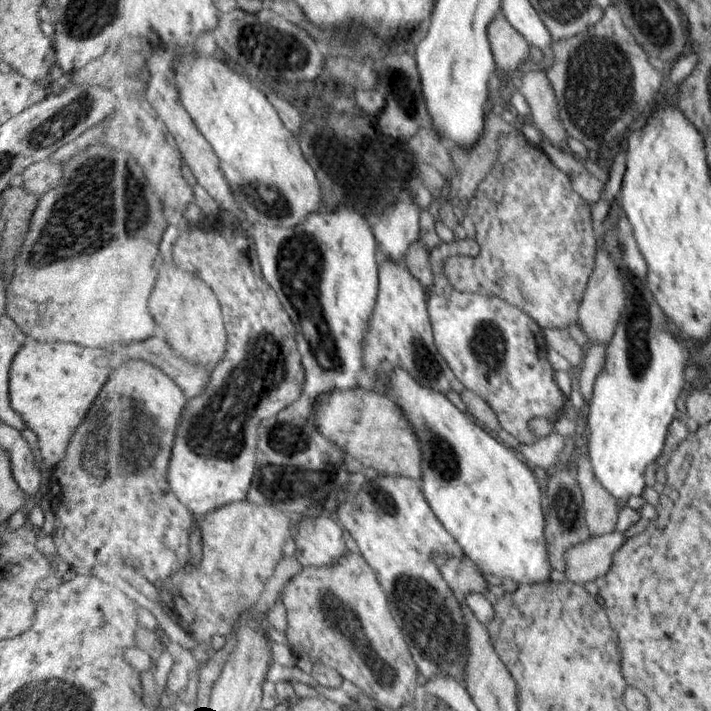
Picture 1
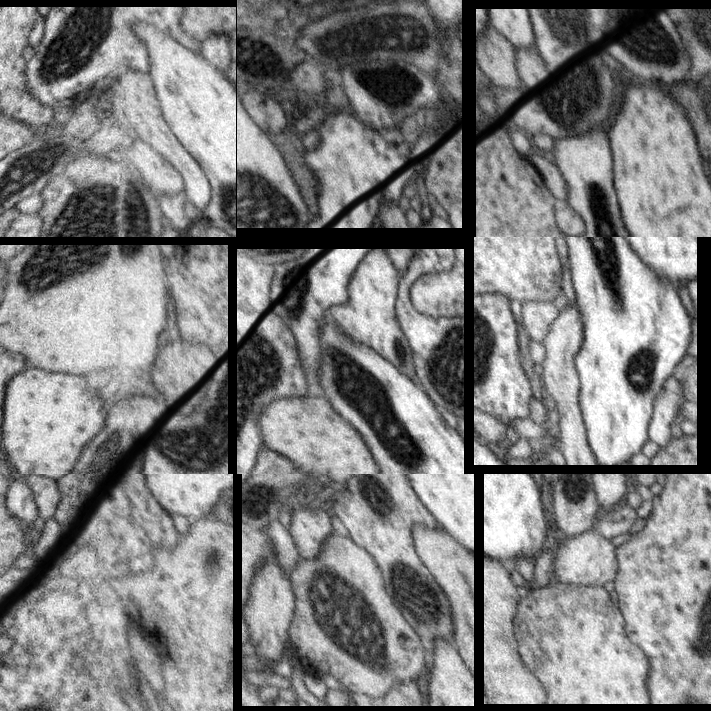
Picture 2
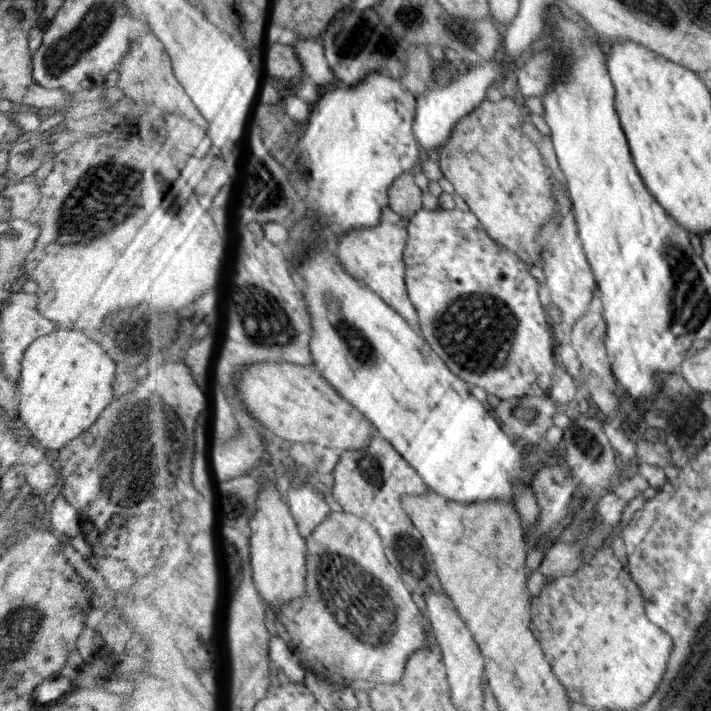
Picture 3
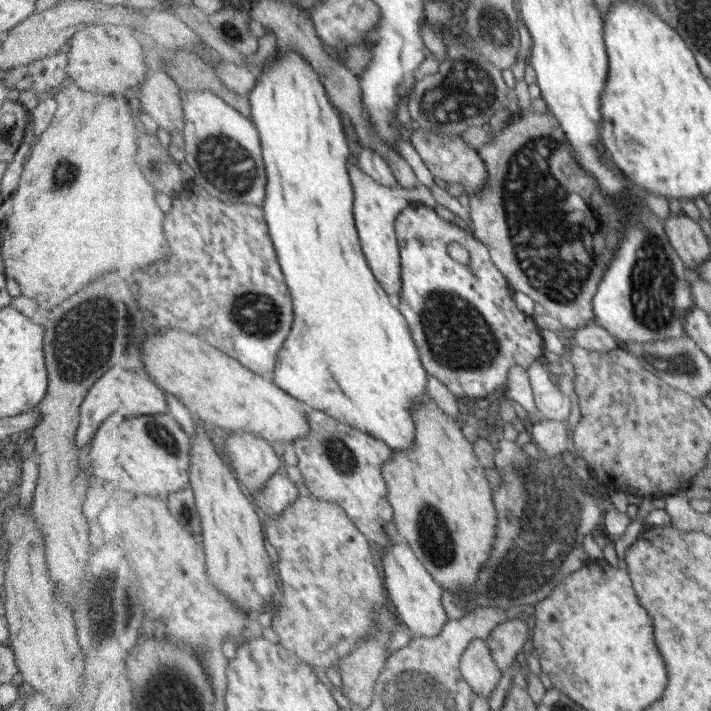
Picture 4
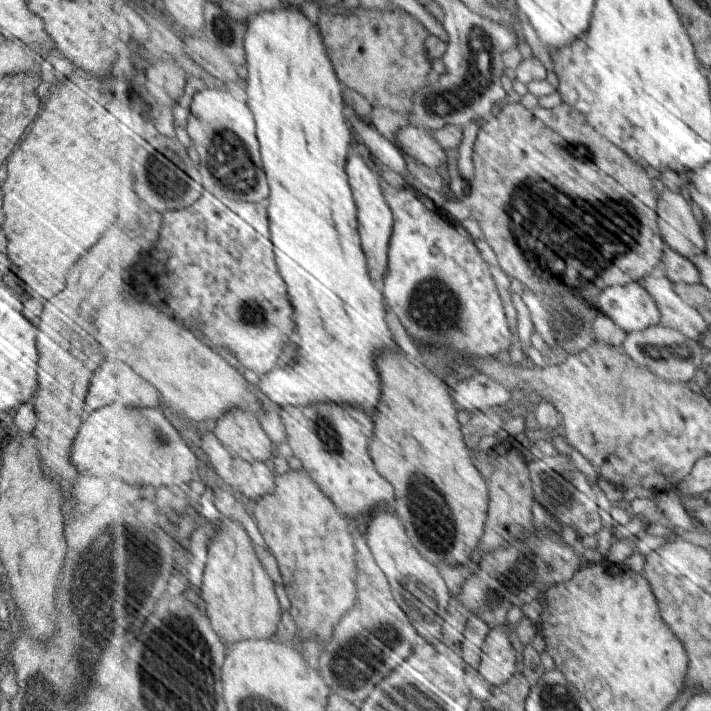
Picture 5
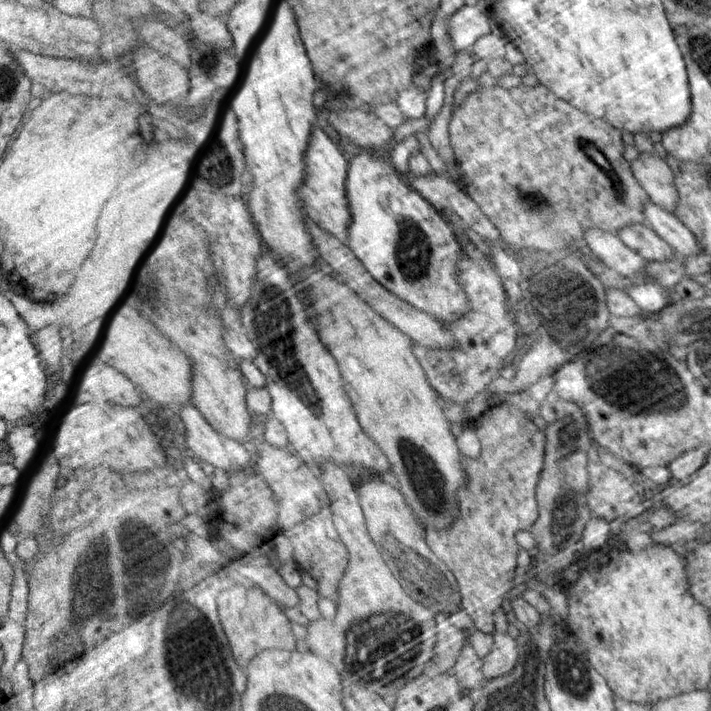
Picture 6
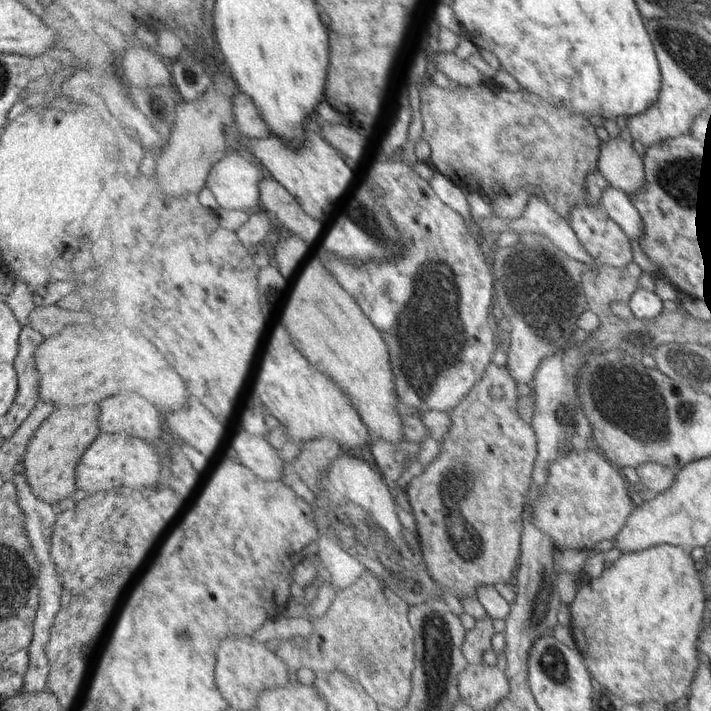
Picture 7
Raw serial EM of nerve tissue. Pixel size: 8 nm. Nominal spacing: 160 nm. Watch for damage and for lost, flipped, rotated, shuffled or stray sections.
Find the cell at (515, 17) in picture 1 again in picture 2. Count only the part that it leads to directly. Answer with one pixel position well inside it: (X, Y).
(510, 15)

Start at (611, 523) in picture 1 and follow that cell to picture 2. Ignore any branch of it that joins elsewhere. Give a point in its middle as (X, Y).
(561, 381)

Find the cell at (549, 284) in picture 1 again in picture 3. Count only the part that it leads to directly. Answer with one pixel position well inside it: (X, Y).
(496, 170)

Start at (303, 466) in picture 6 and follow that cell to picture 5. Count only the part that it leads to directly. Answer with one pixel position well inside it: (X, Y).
(308, 533)

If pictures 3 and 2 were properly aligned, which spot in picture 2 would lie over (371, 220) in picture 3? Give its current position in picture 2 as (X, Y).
(358, 221)

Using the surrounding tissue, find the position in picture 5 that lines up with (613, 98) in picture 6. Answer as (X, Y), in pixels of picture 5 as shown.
(632, 117)

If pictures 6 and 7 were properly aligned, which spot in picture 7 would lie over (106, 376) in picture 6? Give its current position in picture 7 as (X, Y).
(127, 404)

